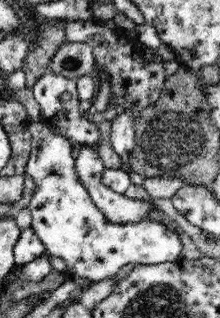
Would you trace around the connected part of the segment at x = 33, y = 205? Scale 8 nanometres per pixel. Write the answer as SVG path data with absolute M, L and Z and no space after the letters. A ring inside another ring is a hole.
M32 122L29 125L32 133L31 151L26 173L35 182L35 189L28 208L32 215L31 228L43 242L47 255L55 255L64 259L65 276L69 274L85 278L86 283L101 281L115 276L127 264L157 265L158 263L176 262L181 255L181 239L179 234L169 230L165 224L157 224L152 220L138 221L137 223L115 223L105 218L105 214L94 204L87 188L81 183L75 169L75 146L69 139L55 134L43 122Z

